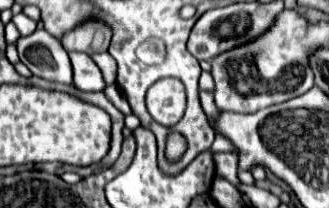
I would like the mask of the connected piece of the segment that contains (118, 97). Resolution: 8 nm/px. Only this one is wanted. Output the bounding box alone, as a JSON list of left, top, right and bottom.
[105,84,131,114]

